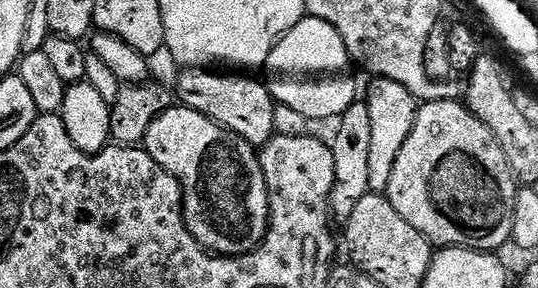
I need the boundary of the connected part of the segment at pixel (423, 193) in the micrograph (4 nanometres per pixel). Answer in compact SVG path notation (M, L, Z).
M456 99L454 101L428 101L420 104L417 123L413 123L413 131L409 131L409 139L405 139L405 147L401 147L401 152L397 155L397 163L393 167L393 176L389 179L389 187L385 195L393 203L397 215L401 215L401 219L405 219L405 223L409 223L409 227L421 231L421 235L425 235L428 241L436 246L499 251L503 244L511 241L513 207L519 191L520 186L517 184L515 172L511 170L509 159L505 155L501 143L497 143L493 131L489 127L485 127L485 123L481 123L481 119L477 119L477 115L473 115L473 111L468 109L462 100Z

